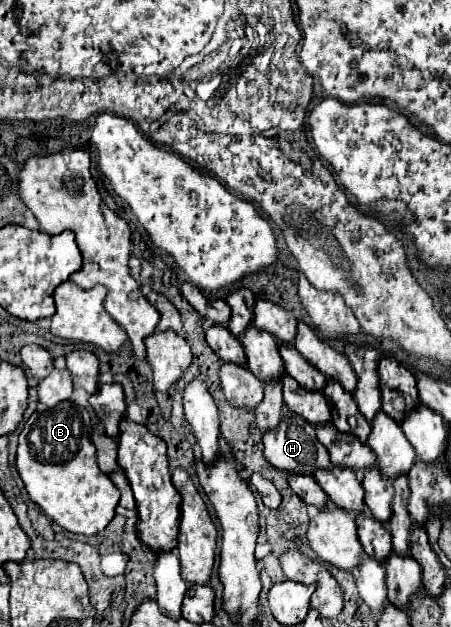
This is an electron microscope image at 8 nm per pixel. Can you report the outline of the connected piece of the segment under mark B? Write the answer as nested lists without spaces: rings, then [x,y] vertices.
[[[63,401],[43,413],[35,411],[19,435],[17,469],[31,501],[57,525],[65,527],[65,531],[89,537],[103,531],[115,517],[119,491],[97,467],[91,443],[91,419],[81,405]]]

